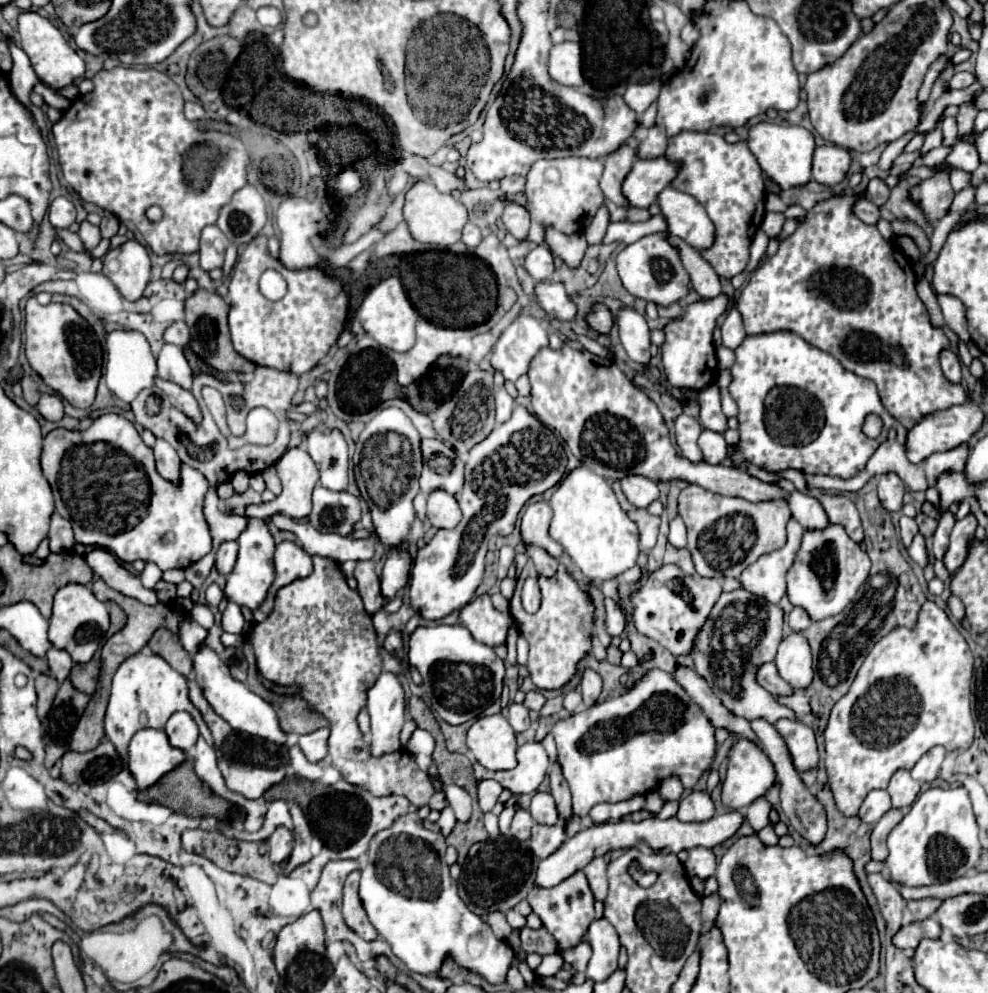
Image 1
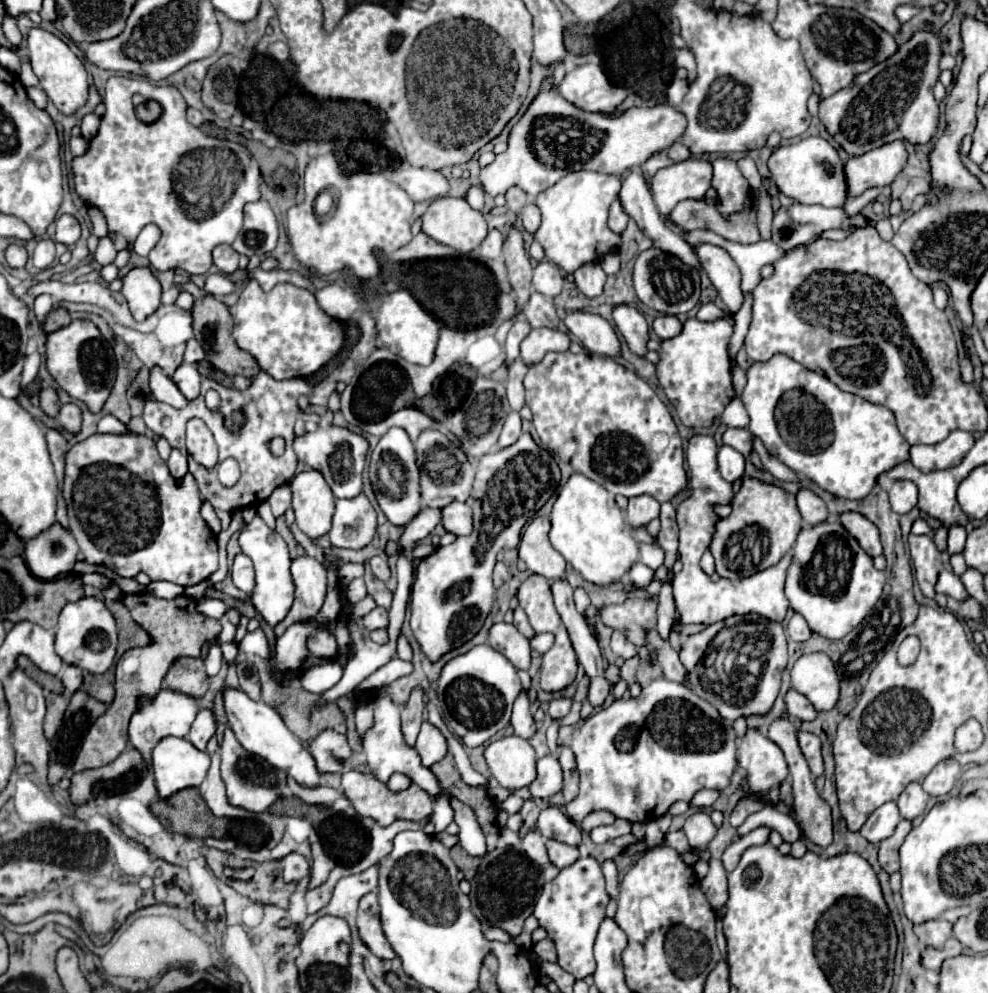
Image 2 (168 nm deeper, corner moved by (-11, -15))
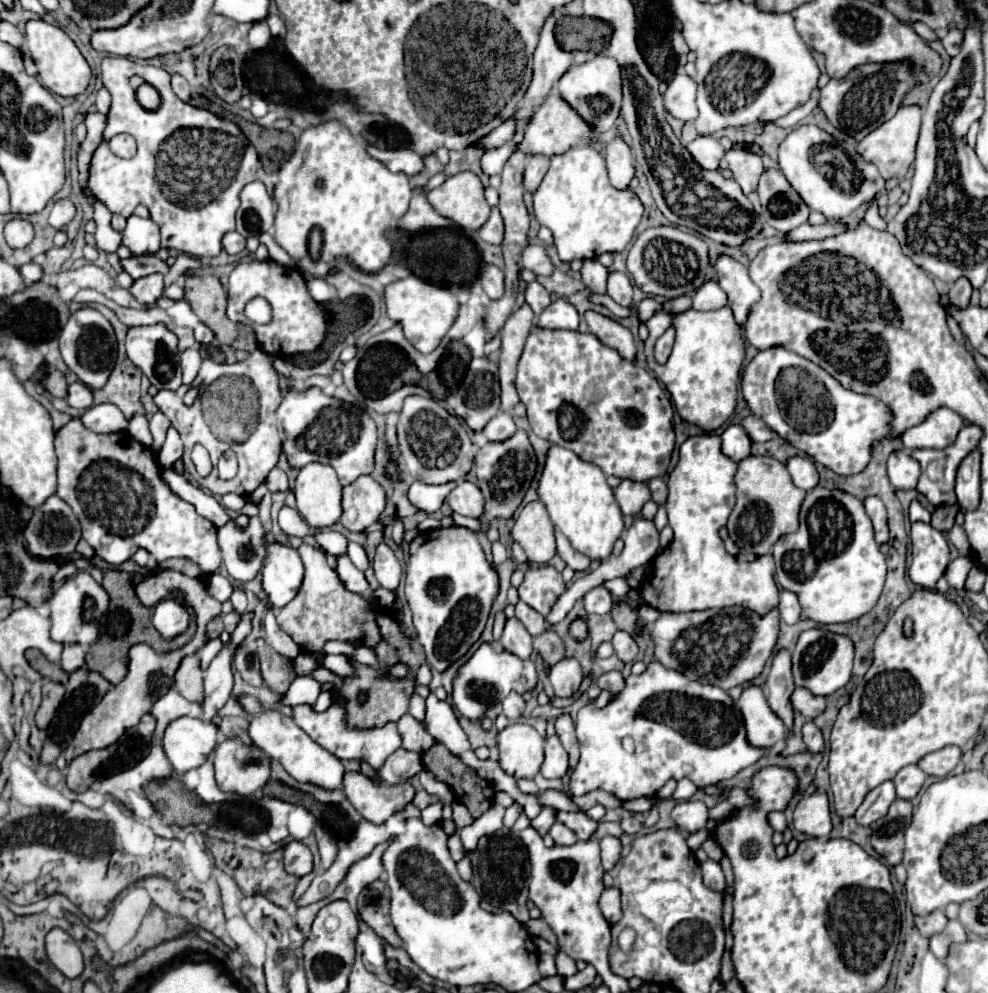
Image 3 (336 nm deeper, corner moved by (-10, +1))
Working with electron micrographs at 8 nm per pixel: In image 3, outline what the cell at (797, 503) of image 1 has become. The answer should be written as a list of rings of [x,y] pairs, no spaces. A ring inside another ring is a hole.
[[[794,456],[788,460],[786,466],[788,466],[788,472],[790,472],[790,476],[798,488],[810,492],[818,486],[818,472],[816,472],[816,466],[812,460]]]

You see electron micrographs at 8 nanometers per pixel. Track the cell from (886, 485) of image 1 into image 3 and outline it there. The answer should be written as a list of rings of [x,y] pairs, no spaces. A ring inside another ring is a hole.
[[[898,450],[888,458],[888,476],[894,490],[912,490],[920,478],[920,464],[910,456],[910,450]]]

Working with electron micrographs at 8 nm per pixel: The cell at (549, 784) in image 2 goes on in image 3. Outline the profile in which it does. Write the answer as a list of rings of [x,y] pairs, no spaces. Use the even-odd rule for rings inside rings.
[[[558,736],[546,738],[544,762],[540,766],[540,774],[544,778],[562,778],[566,772],[568,772],[568,754],[562,748]]]

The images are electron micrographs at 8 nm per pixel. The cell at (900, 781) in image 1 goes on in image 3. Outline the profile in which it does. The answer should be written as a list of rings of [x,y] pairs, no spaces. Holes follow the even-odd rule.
[[[916,764],[904,766],[904,768],[896,774],[896,778],[894,778],[898,798],[902,798],[902,800],[912,800],[912,798],[916,798],[916,794],[920,792],[924,780],[926,780],[926,774],[924,774]]]

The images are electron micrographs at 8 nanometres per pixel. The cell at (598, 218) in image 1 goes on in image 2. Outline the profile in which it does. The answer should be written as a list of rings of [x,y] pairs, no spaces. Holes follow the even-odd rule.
[[[615,198],[615,202],[611,204],[611,212],[609,212],[609,226],[613,232],[623,232],[625,226],[629,222],[629,216],[623,212],[623,206],[619,204],[619,198]]]

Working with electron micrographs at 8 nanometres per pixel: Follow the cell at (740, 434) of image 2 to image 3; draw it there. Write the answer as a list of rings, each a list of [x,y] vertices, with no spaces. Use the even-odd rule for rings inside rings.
[[[748,414],[748,416],[744,416],[740,420],[740,424],[742,424],[742,428],[746,430],[746,434],[750,436],[752,442],[766,442],[766,440],[770,440],[774,436],[758,416]]]

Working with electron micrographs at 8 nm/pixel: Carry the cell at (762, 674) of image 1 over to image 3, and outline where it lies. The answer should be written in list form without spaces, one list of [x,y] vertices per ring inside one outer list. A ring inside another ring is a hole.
[[[796,686],[792,692],[792,706],[794,710],[802,712],[806,718],[816,718],[818,714],[822,714],[824,710],[824,698],[822,696],[814,696],[808,688],[804,686]]]

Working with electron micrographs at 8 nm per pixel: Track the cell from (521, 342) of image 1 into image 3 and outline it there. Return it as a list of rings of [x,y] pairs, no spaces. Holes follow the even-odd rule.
[[[564,298],[552,302],[536,320],[536,326],[538,328],[550,328],[550,330],[556,330],[556,328],[562,328],[562,330],[576,330],[578,328],[578,322],[580,322],[580,316],[576,312],[576,308],[566,302]]]

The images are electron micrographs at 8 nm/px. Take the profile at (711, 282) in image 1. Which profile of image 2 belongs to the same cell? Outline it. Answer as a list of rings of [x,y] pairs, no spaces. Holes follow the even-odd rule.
[[[633,170],[621,186],[619,198],[623,202],[625,212],[637,222],[637,226],[653,240],[655,248],[669,252],[677,258],[681,258],[685,264],[701,268],[693,248],[675,232],[671,230],[665,220],[661,218],[661,214],[655,208],[655,202],[651,200],[651,192],[643,180],[643,176]]]

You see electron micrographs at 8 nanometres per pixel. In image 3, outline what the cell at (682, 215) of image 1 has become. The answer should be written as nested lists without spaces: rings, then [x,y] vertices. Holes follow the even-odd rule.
[[[718,254],[714,270],[720,288],[728,294],[728,306],[734,310],[736,322],[744,324],[750,304],[754,304],[760,296],[758,286],[748,276],[748,268],[728,254]]]

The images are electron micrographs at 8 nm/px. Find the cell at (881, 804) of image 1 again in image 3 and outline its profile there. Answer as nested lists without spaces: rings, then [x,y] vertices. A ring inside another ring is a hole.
[[[888,780],[884,784],[880,784],[878,788],[874,788],[866,800],[862,802],[862,806],[856,810],[854,818],[858,820],[858,824],[862,826],[870,826],[872,822],[880,820],[882,816],[886,816],[890,804],[896,800],[896,790],[894,790],[894,782]]]

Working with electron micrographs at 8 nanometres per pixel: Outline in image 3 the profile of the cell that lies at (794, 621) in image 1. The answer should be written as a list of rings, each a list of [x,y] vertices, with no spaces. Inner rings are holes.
[[[782,590],[780,604],[778,604],[778,612],[780,612],[780,618],[786,624],[796,624],[800,620],[800,614],[802,614],[802,608],[798,604],[798,596],[794,596],[794,592]]]

